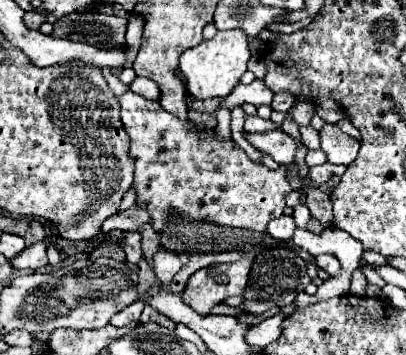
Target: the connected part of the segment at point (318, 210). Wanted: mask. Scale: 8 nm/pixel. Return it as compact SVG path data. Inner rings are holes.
M302 146L300 148L300 154L296 154L296 164L298 164L298 170L300 170L300 182L302 182L302 190L304 190L304 204L310 208L310 214L324 226L324 228L330 228L334 226L332 224L332 200L330 200L330 194L322 192L314 180L310 178L310 168L308 164L304 162L304 156L306 156L308 148Z

